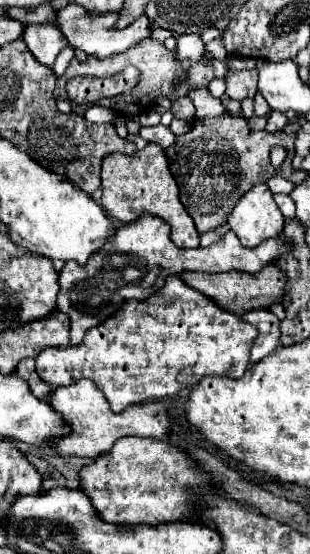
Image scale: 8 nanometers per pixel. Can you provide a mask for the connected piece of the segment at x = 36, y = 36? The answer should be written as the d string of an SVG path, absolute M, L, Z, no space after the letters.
M55 24L25 26L25 30L23 30L23 42L27 44L29 52L43 66L49 66L49 68L53 66L59 50L67 46L67 42L63 42L63 36L59 34L59 30L55 30Z

